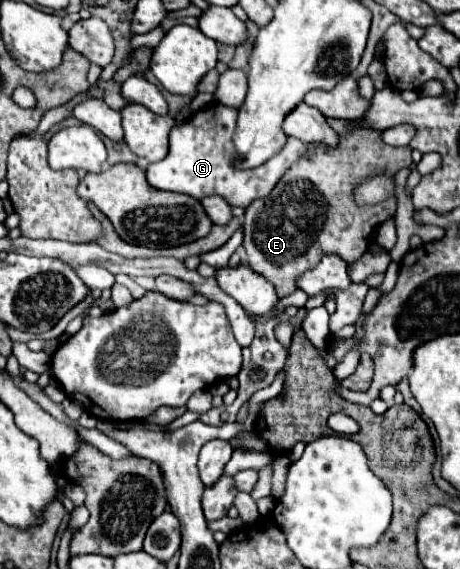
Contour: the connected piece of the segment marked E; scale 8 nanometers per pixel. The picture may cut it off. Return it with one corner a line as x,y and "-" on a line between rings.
327,119
327,123
339,133
339,149
327,149
323,145
309,145
307,151
301,155
301,159
291,165
291,169
277,181
273,191
267,197
261,197
253,201
245,209
245,239
243,247
247,253
247,261
251,269
263,277
267,277
269,283
275,285
277,295
283,299
289,293
295,291
295,277
299,273
305,273
307,269
313,269
319,263
319,257
323,253
339,253
347,263
353,263
359,259
367,249
371,235
377,225
389,219
389,215
395,215
397,199
391,197
383,203
377,203
373,207
359,207
353,199
353,189
359,185
359,181
365,181
373,175
381,173
397,173
403,167
411,167
411,149
409,147
391,147
381,141
381,131
365,129
361,125
355,125
357,121
339,121
339,119

